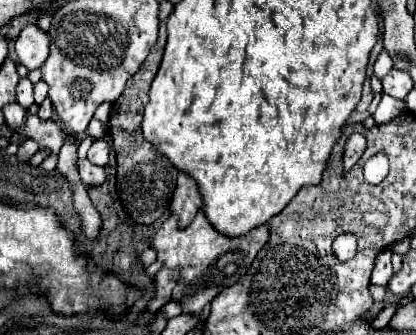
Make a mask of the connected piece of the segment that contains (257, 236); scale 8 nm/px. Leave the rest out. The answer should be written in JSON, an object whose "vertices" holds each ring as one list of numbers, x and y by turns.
{"vertices":[[197,212,195,220,183,230,179,230,177,218,169,216,161,224,159,232,153,236,151,248,157,252,157,260,163,262,163,266,179,266,181,274,171,300,181,302,185,314,201,314,201,310,223,288,229,288,239,280,239,276,243,276,243,272,247,272,255,254,261,250,265,242,267,242,267,226,251,230,249,236,227,238,207,222,203,212]]}

